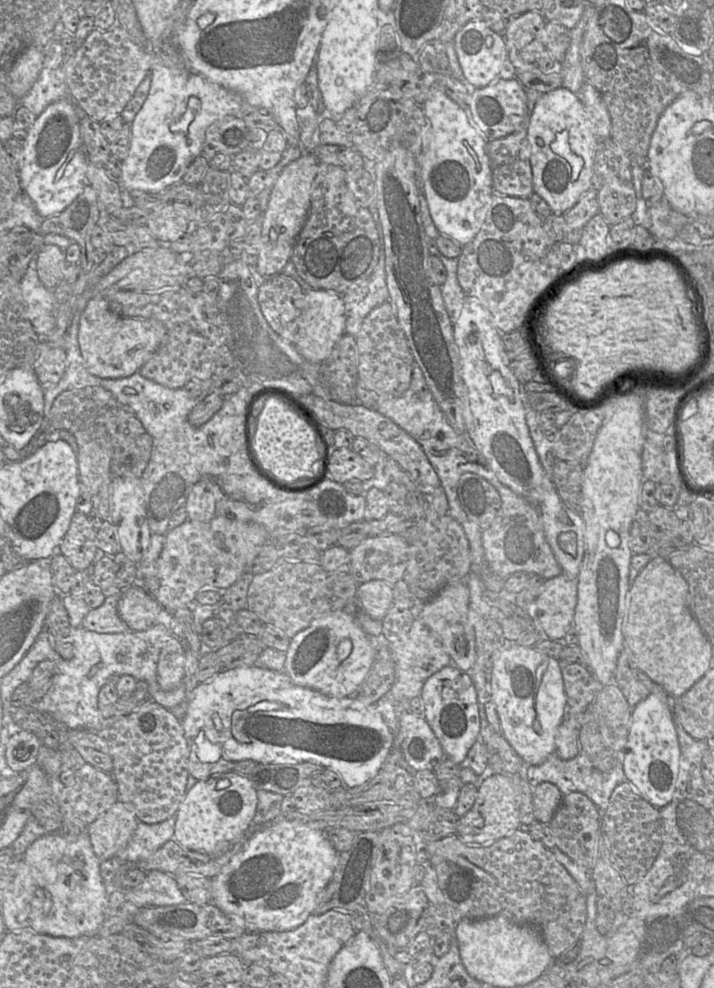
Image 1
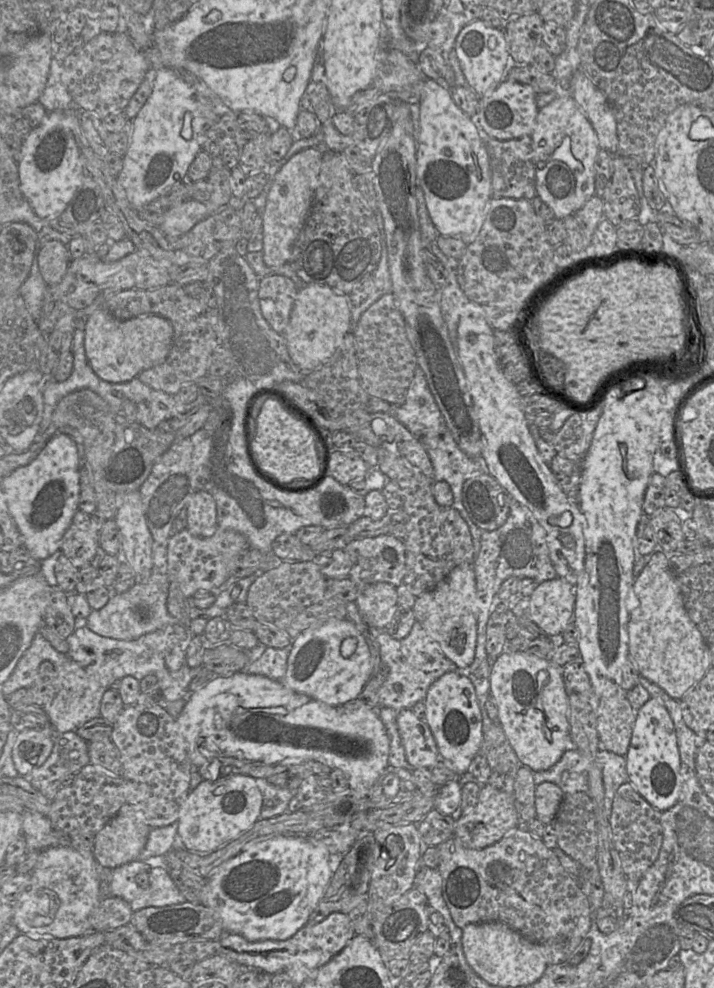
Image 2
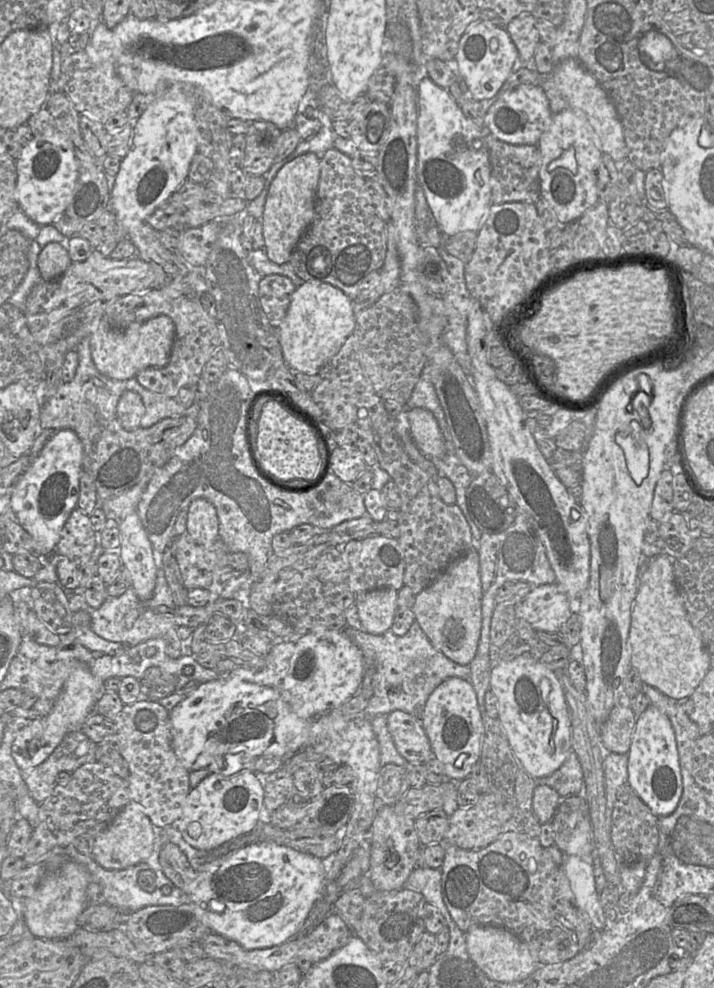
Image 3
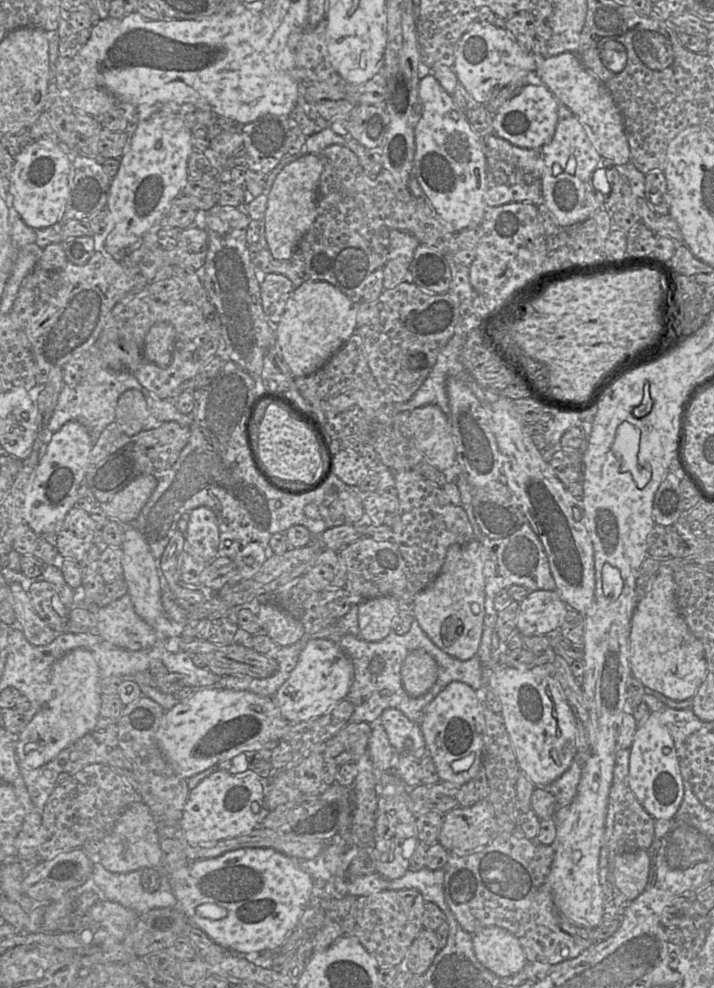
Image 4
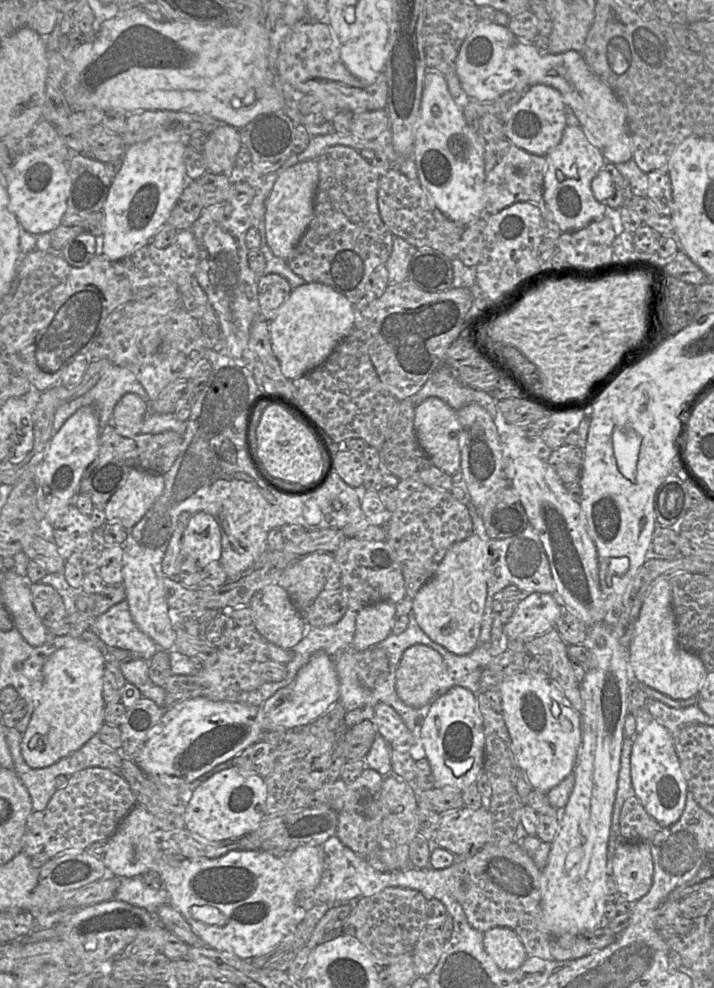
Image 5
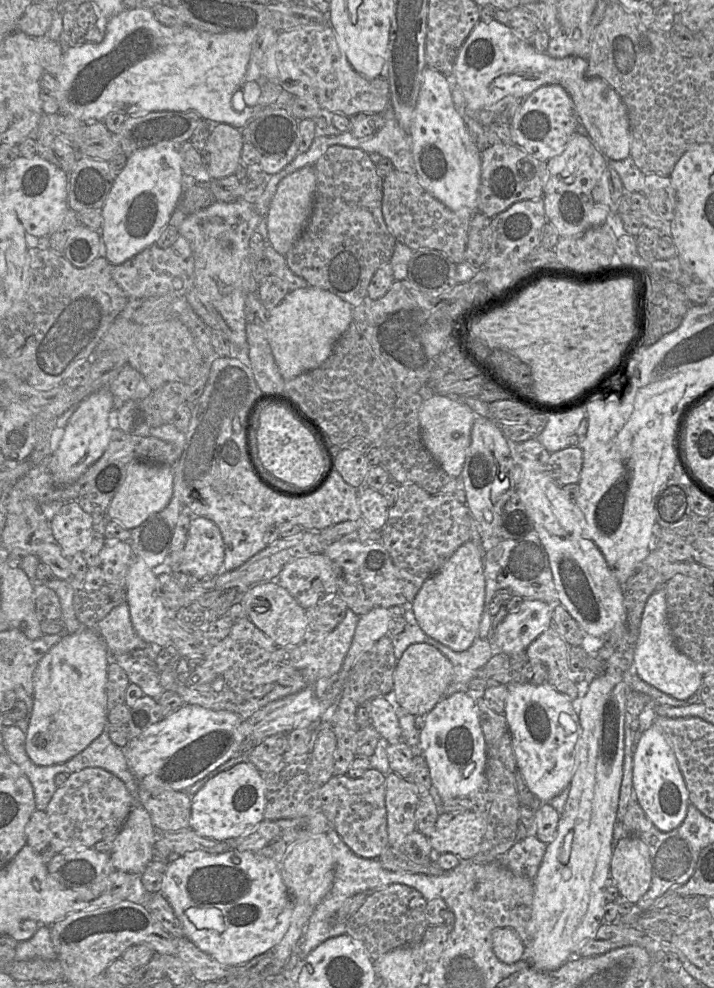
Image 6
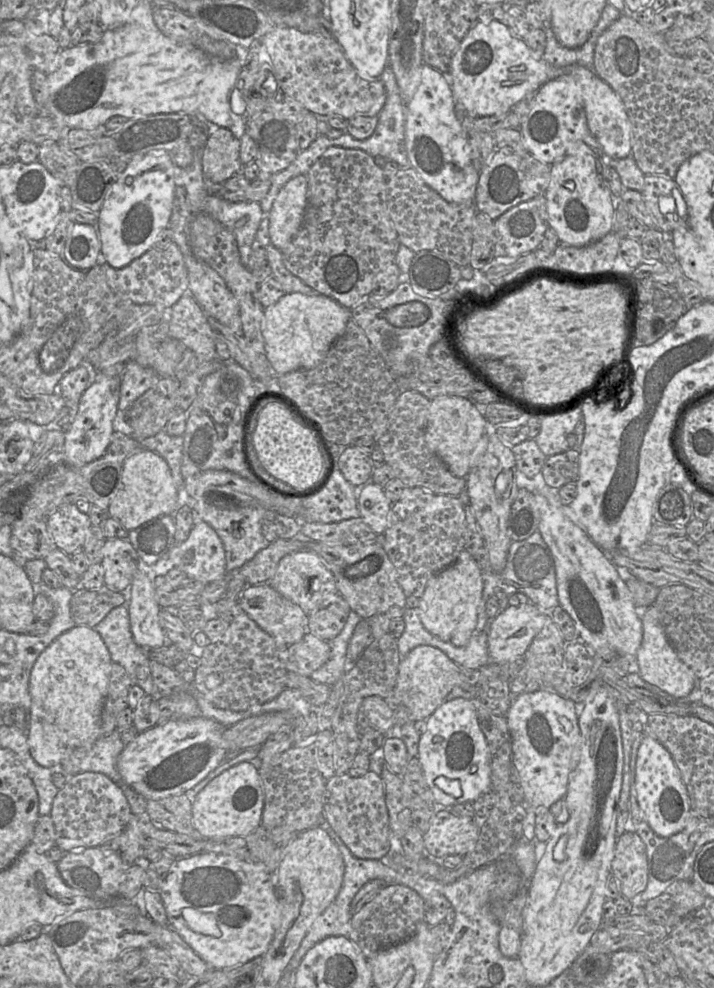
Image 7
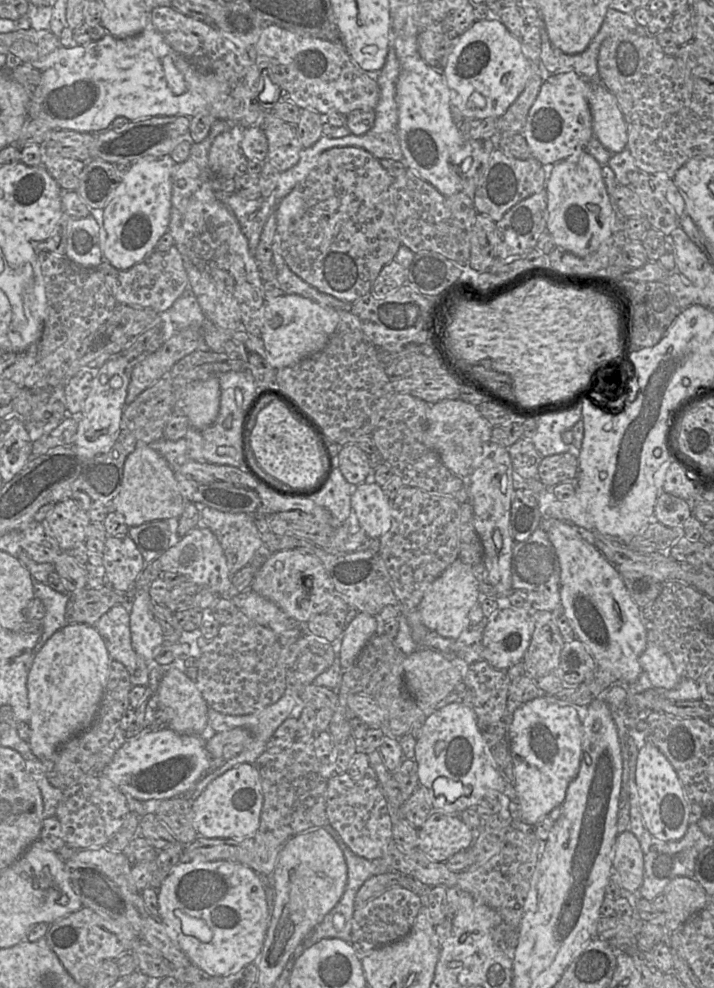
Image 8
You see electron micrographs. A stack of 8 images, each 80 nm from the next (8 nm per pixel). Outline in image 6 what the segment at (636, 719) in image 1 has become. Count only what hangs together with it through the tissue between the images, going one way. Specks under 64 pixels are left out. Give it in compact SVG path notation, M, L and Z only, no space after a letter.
M654 725L644 731L633 754L634 797L648 819L661 831L669 832L680 826L689 806L689 790L672 746Z

